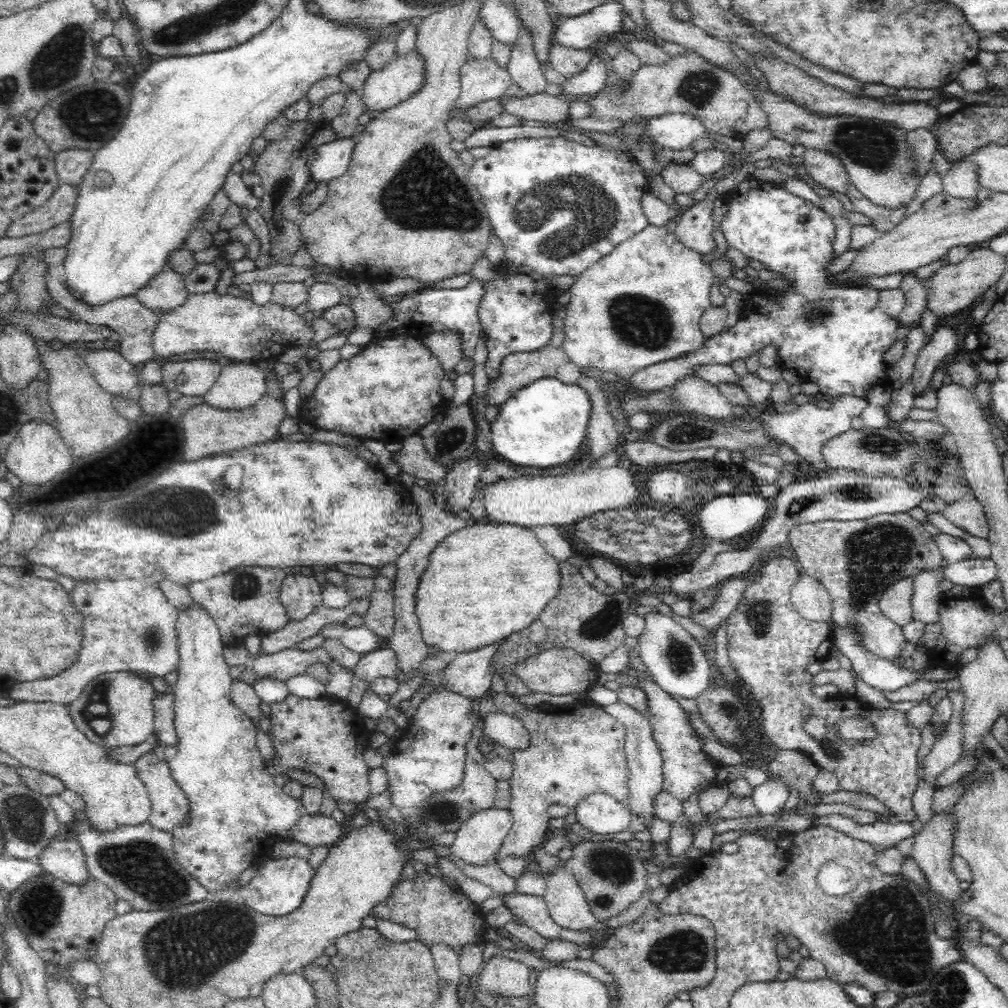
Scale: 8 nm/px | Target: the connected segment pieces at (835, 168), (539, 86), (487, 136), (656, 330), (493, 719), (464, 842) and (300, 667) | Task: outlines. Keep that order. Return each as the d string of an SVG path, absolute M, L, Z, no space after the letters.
M812 148L806 149L803 155L802 166L805 166L808 175L816 184L845 195L846 185L850 182L840 159L824 150Z
M520 22L516 46L511 50L508 73L513 84L526 91L526 96L544 92L548 82L543 76L542 67L533 48L533 37L529 28Z
M524 125L511 127L481 127L474 131L472 136L464 140L466 151L475 147L493 148L494 146L507 142L508 140L516 140L517 137L555 137L566 135L560 128L556 127L529 127Z
M648 225L642 232L631 236L630 239L624 240L622 244L619 244L614 251L610 252L602 259L591 264L584 272L581 272L578 276L575 276L576 282L573 286L570 286L570 300L567 303L567 315L565 317L565 339L564 350L568 355L569 362L577 364L579 367L587 367L591 369L600 369L606 372L614 372L620 376L620 383L624 380L628 380L635 372L644 370L644 368L651 367L654 364L663 363L666 360L680 359L686 355L691 355L692 352L700 351L706 346L707 337L700 330L699 320L701 316L711 307L711 300L709 299L709 292L712 286L728 286L732 291L740 292L744 295L753 296L755 290L752 284L748 284L745 280L738 280L733 275L727 277L725 281L720 283L718 277L712 272L710 265L702 261L701 254L690 251L682 244L674 232L669 233L666 227L657 227L656 225Z
M502 712L486 713L479 729L492 742L511 750L526 748L531 737L520 719Z
M495 806L476 813L455 832L456 837L449 849L466 864L482 866L491 864L503 840L511 829L508 809Z
M292 647L277 653L260 655L251 662L255 680L275 678L286 682L286 679L292 678L292 676L306 673L310 663L322 663L327 666L330 661L334 661L334 659L322 647L310 651L301 651Z

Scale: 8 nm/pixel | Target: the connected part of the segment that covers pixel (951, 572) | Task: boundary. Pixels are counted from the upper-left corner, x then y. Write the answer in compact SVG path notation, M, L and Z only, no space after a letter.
M970 558L958 563L953 563L944 568L944 578L952 584L964 587L983 587L996 579L998 568L991 559L979 560Z

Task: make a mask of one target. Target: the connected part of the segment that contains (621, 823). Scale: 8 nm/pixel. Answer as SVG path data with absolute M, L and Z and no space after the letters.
M601 792L584 797L573 813L578 824L592 834L618 834L630 824L631 812L625 803Z

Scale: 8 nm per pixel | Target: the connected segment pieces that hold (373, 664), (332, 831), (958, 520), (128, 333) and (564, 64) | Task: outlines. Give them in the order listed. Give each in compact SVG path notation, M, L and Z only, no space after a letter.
M392 647L378 648L368 654L361 655L358 663L352 668L352 674L366 682L372 682L375 678L396 678L400 676L396 655Z
M304 815L290 829L294 841L301 842L312 849L319 846L331 847L340 836L346 825L338 823L331 815Z
M968 493L962 500L953 501L940 507L941 514L950 523L962 528L963 534L987 539L990 526L983 507Z
M49 272L46 281L51 296L59 301L60 306L64 306L68 311L73 312L76 319L106 326L112 329L114 334L118 333L120 335L119 353L133 365L140 364L140 362L145 363L155 357L154 349L152 348L153 332L155 324L162 314L144 308L135 296L115 298L110 302L96 306L88 305L88 303L84 303L73 297L69 290L64 287L64 284L58 281L56 277L50 275Z
M553 43L550 53L548 53L548 62L553 70L568 80L576 74L582 73L592 57L588 50L571 50Z

